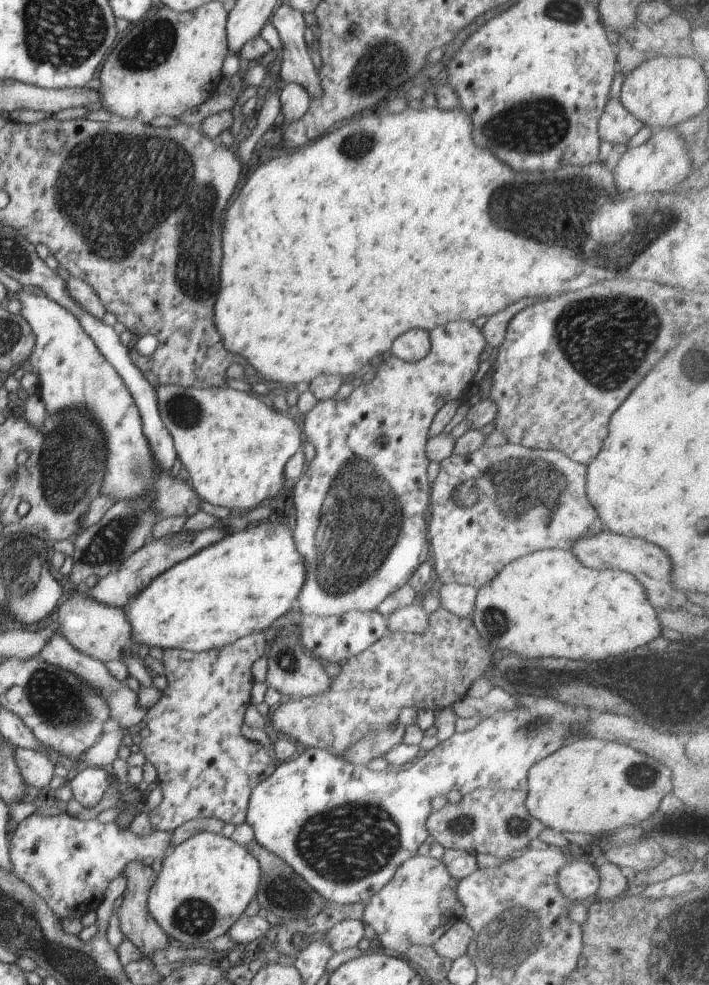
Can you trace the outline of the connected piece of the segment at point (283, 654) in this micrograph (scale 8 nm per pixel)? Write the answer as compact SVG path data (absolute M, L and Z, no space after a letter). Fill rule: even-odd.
M292 624L288 630L281 629L280 634L268 643L266 655L269 663L265 683L288 698L303 699L326 694L331 689L333 681L326 671L326 663L312 656L300 643L300 639L296 638L297 636L299 636L298 624Z

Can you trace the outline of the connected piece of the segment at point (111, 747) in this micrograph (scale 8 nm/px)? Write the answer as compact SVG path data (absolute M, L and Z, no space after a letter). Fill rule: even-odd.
M120 726L108 734L103 734L97 744L82 754L81 767L109 767L118 758L119 749L125 742L124 728Z

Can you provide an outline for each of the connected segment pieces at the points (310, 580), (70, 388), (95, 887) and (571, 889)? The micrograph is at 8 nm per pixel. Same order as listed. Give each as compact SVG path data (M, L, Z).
M452 322L440 328L434 328L430 332L431 349L430 352L418 362L409 363L399 358L386 355L386 361L379 364L374 379L366 384L362 383L345 399L327 399L326 401L318 401L315 406L304 415L304 441L310 442L316 449L316 456L308 464L306 472L302 474L302 478L298 479L293 487L293 501L296 507L296 527L293 535L296 541L298 552L304 557L307 568L307 575L304 586L300 590L296 606L303 617L312 615L314 617L330 618L331 616L339 616L351 611L376 611L378 605L402 588L412 577L416 569L427 560L430 559L429 540L427 536L426 522L424 522L423 514L426 505L430 500L432 492L431 484L428 483L426 470L430 461L425 453L426 441L429 439L429 430L440 408L448 401L462 401L462 390L468 386L470 380L480 370L480 354L483 350L487 350L487 342L482 331L474 326L472 322Z
M23 286L17 294L22 306L19 314L30 324L35 338L34 350L26 367L38 375L40 400L44 402L47 414L58 414L66 408L82 408L100 424L108 454L100 495L110 496L114 498L114 503L118 503L136 500L140 494L154 491L157 510L161 512L159 520L167 516L192 517L201 511L201 499L190 481L183 481L185 472L176 478L172 478L169 472L164 472L161 477L157 474L156 462L144 436L141 415L134 398L114 366L102 356L94 340L86 334L78 318L46 294L35 294L32 289Z
M67 813L58 814L58 816L40 816L40 814L32 814L28 816L28 818L24 818L14 831L9 840L9 854L10 860L13 862L13 866L15 868L15 874L24 882L28 884L34 892L38 892L38 896L42 896L42 900L48 904L48 908L54 912L60 920L70 919L72 918L80 918L82 919L90 911L98 910L100 904L102 904L102 900L104 900L104 894L108 889L108 886L117 878L120 877L124 870L126 870L126 866L130 866L130 862L142 862L145 858L160 858L164 859L168 853L170 852L170 836L172 833L170 831L153 831L150 834L138 834L138 832L134 832L132 828L128 826L118 826L116 822L108 822L104 824L97 819L93 820L79 820L77 817L69 815Z
M584 860L567 863L558 874L558 888L573 902L593 900L600 884L599 870Z

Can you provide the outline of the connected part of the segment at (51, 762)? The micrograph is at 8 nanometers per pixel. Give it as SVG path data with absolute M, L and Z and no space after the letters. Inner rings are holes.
M18 747L16 750L16 762L24 784L43 789L49 786L54 777L56 766L55 759L52 759L46 752Z

